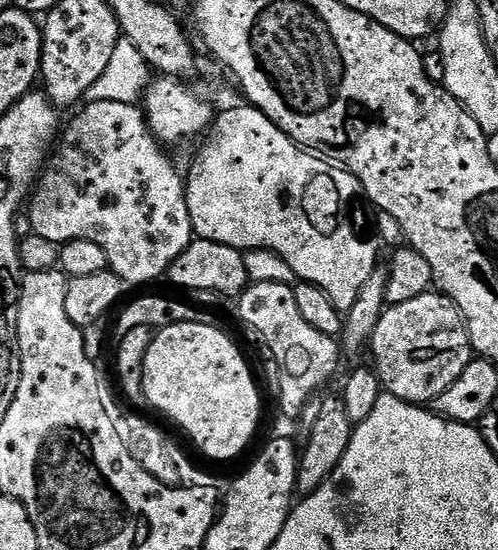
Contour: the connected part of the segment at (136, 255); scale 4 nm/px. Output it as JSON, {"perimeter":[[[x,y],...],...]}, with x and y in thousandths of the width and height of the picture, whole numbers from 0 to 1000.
{"perimeter":[[[173,185],[155,205],[133,231],[129,225],[118,258],[56,364],[54,389],[64,425],[116,445],[139,442],[145,435],[173,435],[199,445],[211,462],[217,491],[229,493],[245,516],[299,515],[321,500],[325,505],[351,467],[359,467],[359,460],[367,460],[367,453],[376,453],[392,433],[365,313],[355,313],[353,300],[331,276],[337,273],[307,247],[289,200],[277,189]]]}

